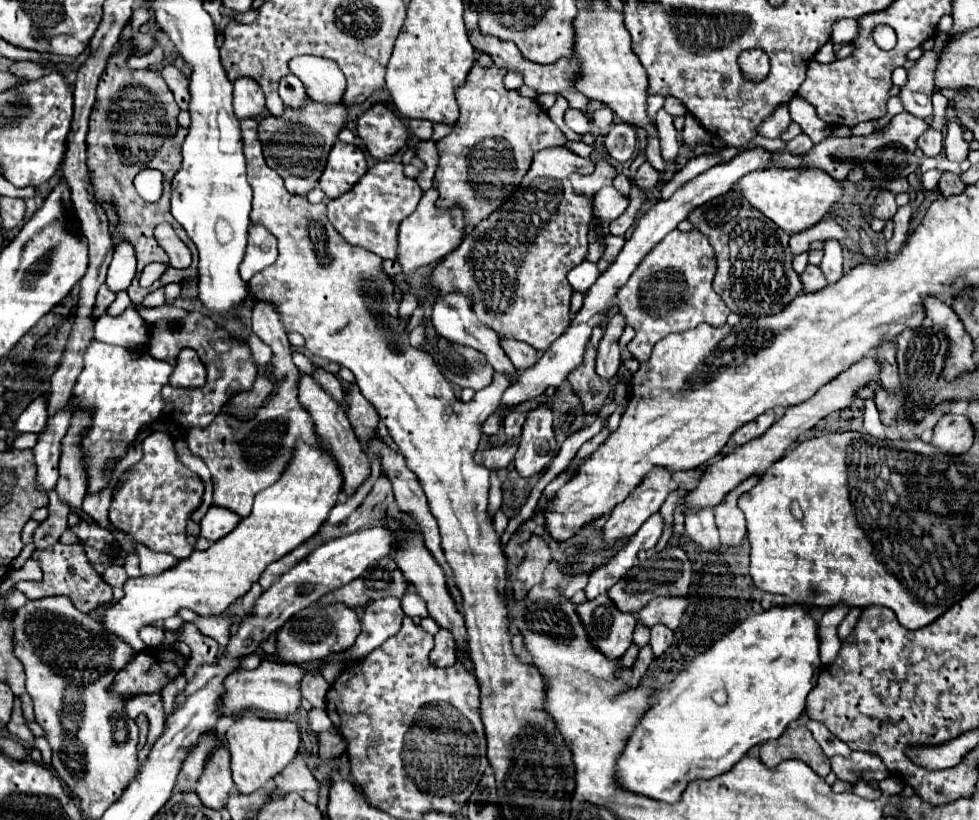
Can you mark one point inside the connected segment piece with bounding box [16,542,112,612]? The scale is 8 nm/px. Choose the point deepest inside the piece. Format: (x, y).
(67, 572)

